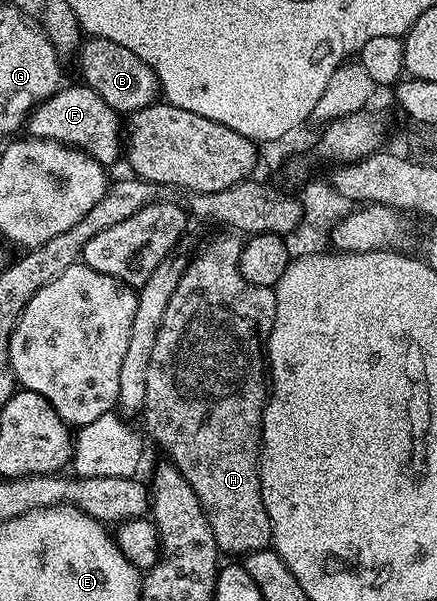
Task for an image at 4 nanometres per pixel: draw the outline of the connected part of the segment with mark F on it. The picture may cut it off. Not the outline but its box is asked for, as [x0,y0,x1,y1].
[29,85,124,165]

